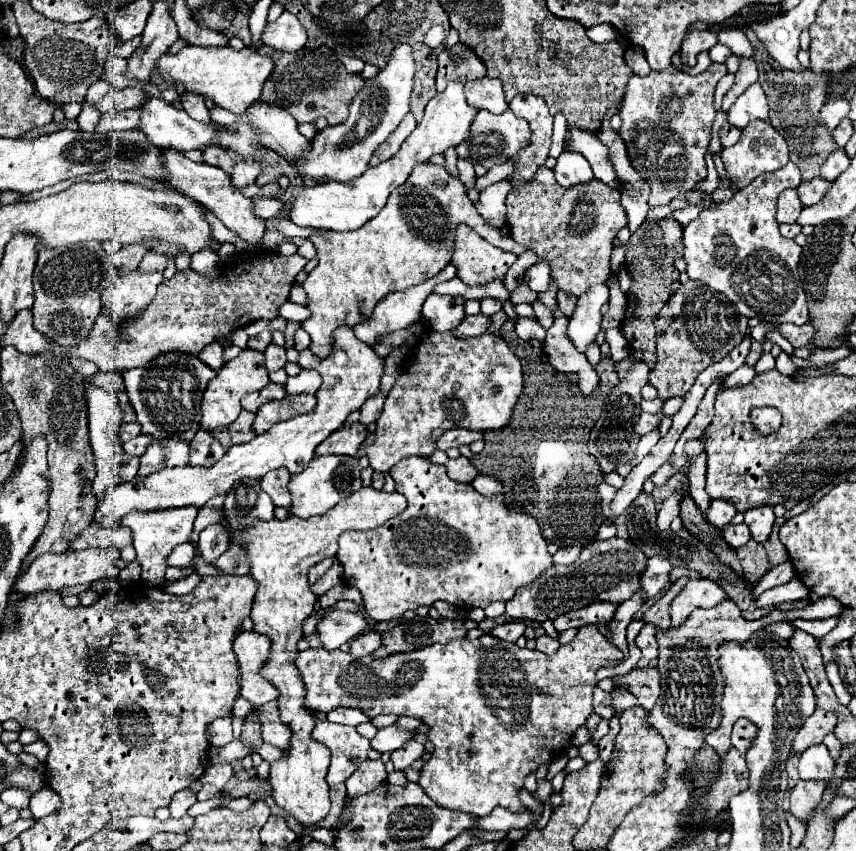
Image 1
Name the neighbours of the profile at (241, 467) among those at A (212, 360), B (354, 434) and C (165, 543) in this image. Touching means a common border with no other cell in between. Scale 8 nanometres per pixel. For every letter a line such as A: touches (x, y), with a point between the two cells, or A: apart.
A: apart
B: touches (326, 438)
C: touches (158, 510)

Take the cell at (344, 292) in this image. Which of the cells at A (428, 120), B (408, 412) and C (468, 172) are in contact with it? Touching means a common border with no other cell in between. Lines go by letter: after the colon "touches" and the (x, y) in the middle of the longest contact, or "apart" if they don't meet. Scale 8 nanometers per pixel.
A: touches (364, 224)
B: apart
C: touches (463, 183)

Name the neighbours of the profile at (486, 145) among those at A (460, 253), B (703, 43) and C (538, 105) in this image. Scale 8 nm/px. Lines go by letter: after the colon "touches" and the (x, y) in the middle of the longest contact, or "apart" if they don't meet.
A: apart
B: apart
C: touches (528, 127)

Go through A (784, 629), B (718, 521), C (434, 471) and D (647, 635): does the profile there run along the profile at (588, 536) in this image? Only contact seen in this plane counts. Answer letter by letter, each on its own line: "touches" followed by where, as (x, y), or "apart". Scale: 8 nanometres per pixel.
A: apart
B: apart
C: touches (526, 513)
D: apart

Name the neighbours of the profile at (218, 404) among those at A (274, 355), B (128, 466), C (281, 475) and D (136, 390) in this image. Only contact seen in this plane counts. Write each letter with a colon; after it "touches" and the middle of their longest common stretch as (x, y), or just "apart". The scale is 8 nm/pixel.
A: touches (264, 363)
B: apart
C: apart
D: touches (202, 398)

